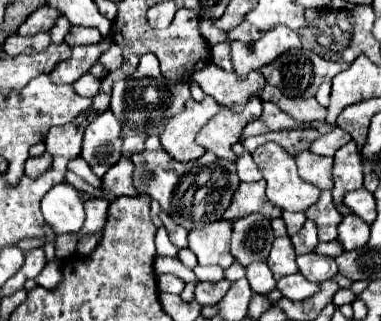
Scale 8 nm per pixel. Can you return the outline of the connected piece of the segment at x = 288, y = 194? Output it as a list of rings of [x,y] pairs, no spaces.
[[[264,143],[264,145],[260,145],[252,153],[252,157],[258,163],[258,169],[262,171],[264,179],[266,179],[266,197],[276,207],[280,207],[284,211],[306,211],[310,205],[314,205],[318,201],[320,189],[314,187],[312,183],[306,183],[306,181],[300,179],[300,175],[296,171],[294,157],[288,155],[280,145],[276,145],[276,143]]]

